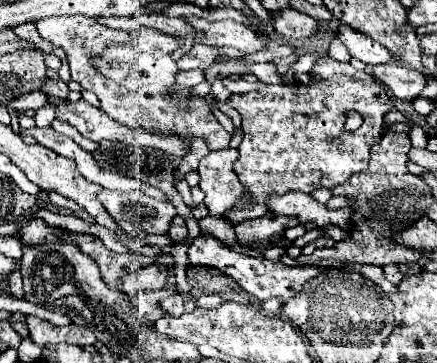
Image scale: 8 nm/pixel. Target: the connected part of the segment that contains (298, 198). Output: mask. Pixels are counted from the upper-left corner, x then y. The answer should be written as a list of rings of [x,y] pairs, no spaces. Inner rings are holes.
[[[328,55],[312,67],[310,79],[310,85],[266,85],[260,91],[230,97],[228,105],[240,113],[244,133],[234,165],[238,165],[238,179],[256,199],[256,205],[250,205],[250,201],[244,203],[242,199],[230,213],[230,223],[262,217],[270,209],[276,215],[296,217],[302,225],[336,225],[344,231],[352,231],[352,209],[328,209],[308,193],[320,187],[334,189],[348,181],[350,175],[368,169],[370,149],[380,141],[384,117],[394,109],[392,95],[372,75],[356,71],[350,63],[338,63]],[[352,111],[362,117],[362,125],[354,131],[346,131],[344,119]]]

